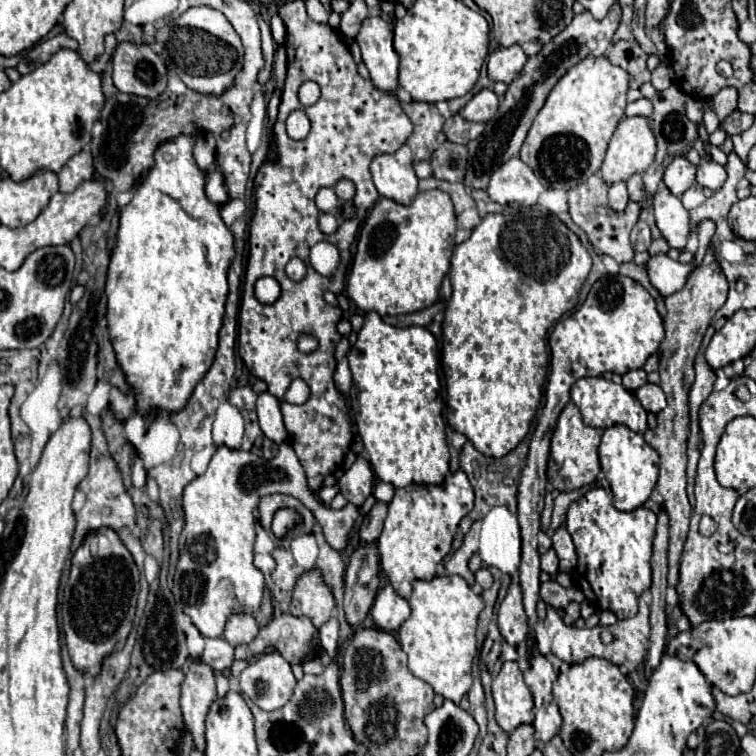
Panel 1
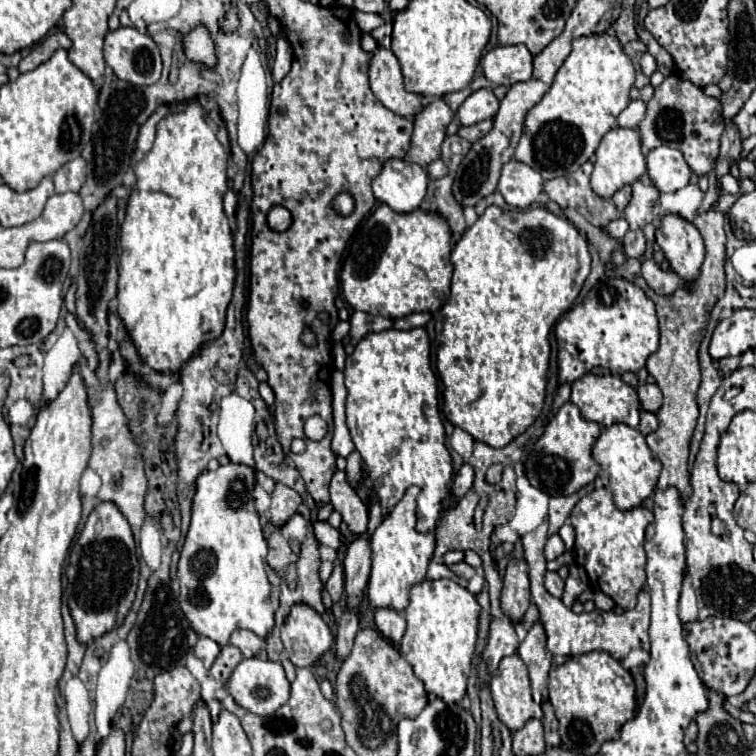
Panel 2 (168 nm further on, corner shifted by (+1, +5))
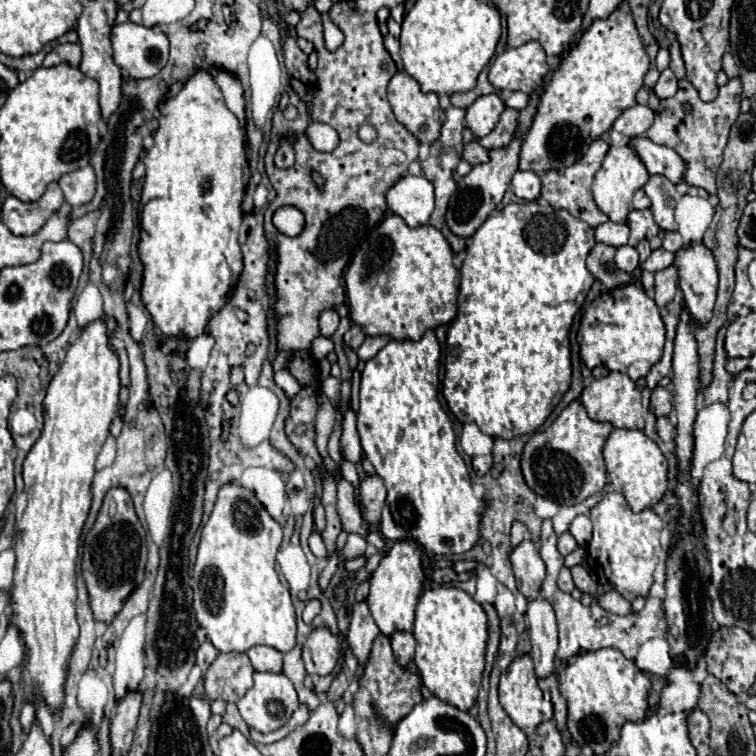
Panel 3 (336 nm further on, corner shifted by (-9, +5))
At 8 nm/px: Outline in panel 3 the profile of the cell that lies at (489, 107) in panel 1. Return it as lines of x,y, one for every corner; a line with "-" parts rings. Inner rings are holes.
496,93
482,95
466,109
466,125
476,137
488,135
496,127
504,109
506,105

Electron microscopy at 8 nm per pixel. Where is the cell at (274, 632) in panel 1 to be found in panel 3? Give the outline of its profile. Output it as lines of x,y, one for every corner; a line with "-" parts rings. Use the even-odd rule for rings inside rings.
220,653
204,673
206,697
236,703
252,687
252,675
254,667
246,653

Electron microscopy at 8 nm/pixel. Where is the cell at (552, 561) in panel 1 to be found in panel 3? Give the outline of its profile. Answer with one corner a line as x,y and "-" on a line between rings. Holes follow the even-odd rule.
564,533
564,535
558,537
558,551
560,551
560,555
566,557
566,555
572,553
576,547
578,547
578,543
576,543
576,539
574,539
570,533

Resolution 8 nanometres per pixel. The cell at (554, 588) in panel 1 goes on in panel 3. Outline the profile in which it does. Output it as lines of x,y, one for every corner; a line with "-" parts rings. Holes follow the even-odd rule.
562,567
560,575
558,575
558,587
566,593
570,593
574,589
574,581
572,581
572,575
570,575
570,569
568,567

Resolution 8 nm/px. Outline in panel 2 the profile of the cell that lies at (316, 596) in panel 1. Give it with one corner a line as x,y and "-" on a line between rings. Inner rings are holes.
294,605
290,619
282,627
282,643
288,651
290,661
296,667
310,667
314,661
322,659
332,647
334,635
326,621
310,607

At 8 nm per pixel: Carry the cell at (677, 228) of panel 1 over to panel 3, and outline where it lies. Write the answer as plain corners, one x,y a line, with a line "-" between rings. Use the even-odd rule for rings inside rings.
690,243
676,251
674,267
678,269
678,287
684,295
684,305
700,325
706,325
712,317
718,287
712,251
704,243

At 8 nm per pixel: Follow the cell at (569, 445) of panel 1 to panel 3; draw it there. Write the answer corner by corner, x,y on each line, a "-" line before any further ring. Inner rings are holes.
572,401
546,431
538,431
528,439
522,453
524,481
534,493
558,505
582,503
586,497
602,491
606,485
606,465
602,457
602,447
610,431
610,423
592,421
582,403

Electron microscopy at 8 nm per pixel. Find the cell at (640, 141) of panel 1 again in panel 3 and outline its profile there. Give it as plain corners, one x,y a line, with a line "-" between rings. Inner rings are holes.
626,143
622,147
610,147
608,155
602,163
602,167
598,169
596,177
594,177
594,185
592,185
592,195
596,205
600,207
600,211
604,211
612,221
624,221
628,211
630,211
630,201
636,189
644,187
650,179
648,169
644,167
644,163
640,163
640,157
636,155
636,151
632,151
632,145

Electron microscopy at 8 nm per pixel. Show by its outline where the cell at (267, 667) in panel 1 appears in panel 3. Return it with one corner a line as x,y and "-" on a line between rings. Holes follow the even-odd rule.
256,671
254,673
254,687
248,689
248,693
238,701
240,715
244,721
260,731
260,733
270,733
278,727
282,727
290,715
298,709
298,695
292,685
292,681
284,673
266,673
266,671

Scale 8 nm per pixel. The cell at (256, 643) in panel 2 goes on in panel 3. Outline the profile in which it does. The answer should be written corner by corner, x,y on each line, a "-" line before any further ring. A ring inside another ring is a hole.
256,645
256,647
250,647
246,653
256,671
272,671
272,673
282,671
282,653
276,651
274,647

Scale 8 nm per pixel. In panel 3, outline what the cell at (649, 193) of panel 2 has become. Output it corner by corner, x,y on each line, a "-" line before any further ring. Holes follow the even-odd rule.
650,209
630,211
628,213
628,225
630,225
630,231
632,231
628,245
632,245
632,247
636,247
640,239
652,239
660,231
660,227
654,223

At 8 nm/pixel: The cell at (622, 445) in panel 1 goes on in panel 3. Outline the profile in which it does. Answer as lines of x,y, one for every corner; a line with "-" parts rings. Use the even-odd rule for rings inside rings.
612,429
604,445
604,459
610,483
626,497
632,511
654,507
668,491
668,461
660,447
644,435
644,431

